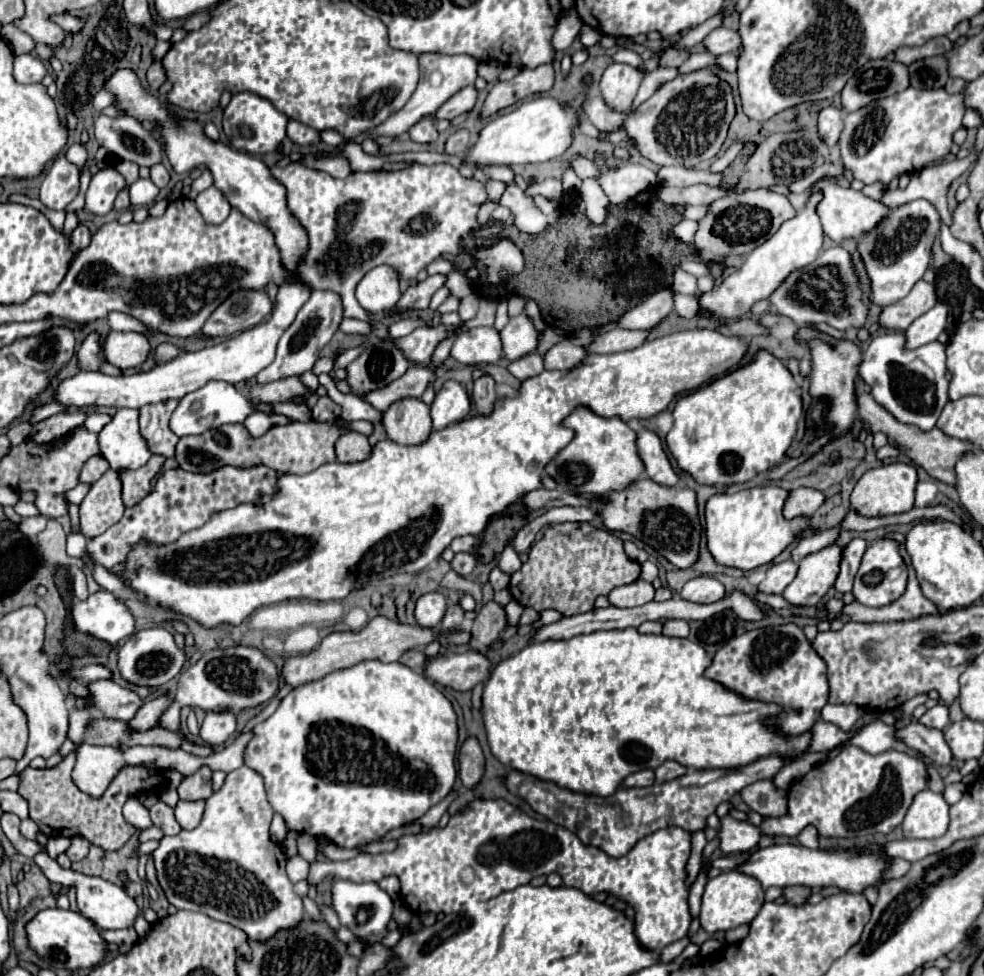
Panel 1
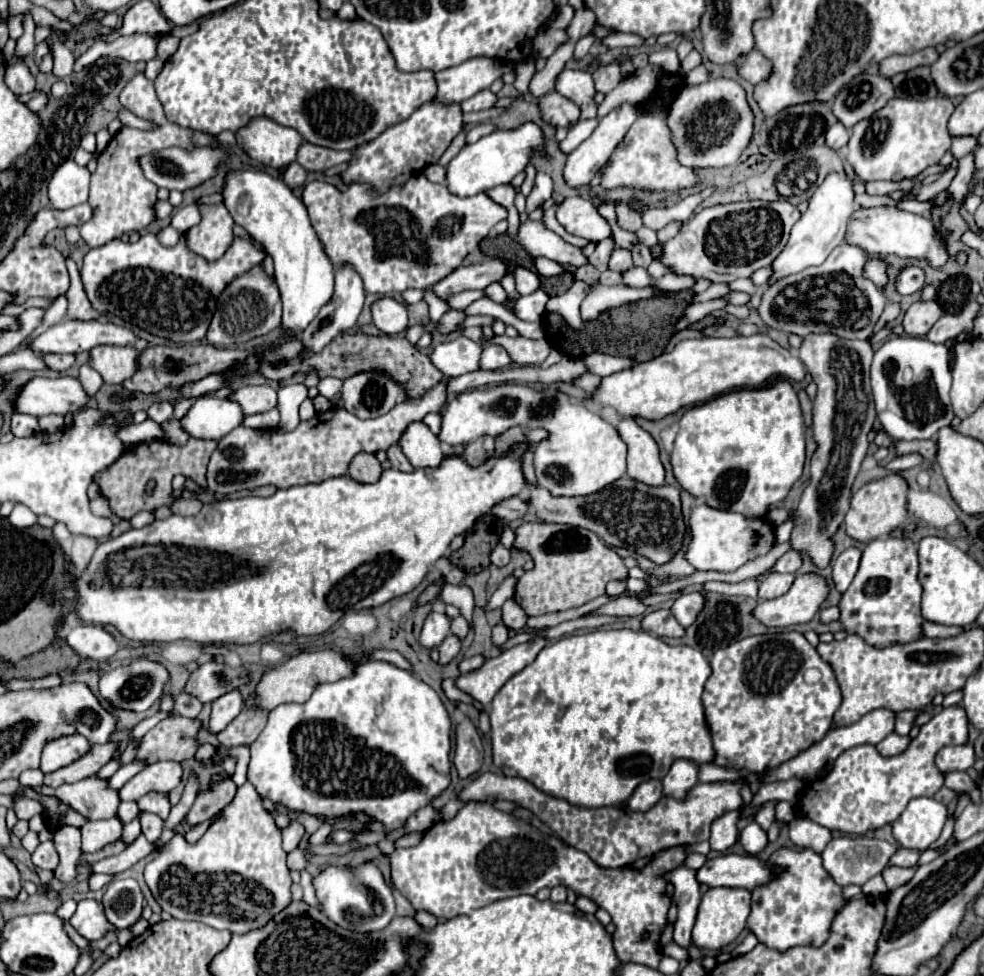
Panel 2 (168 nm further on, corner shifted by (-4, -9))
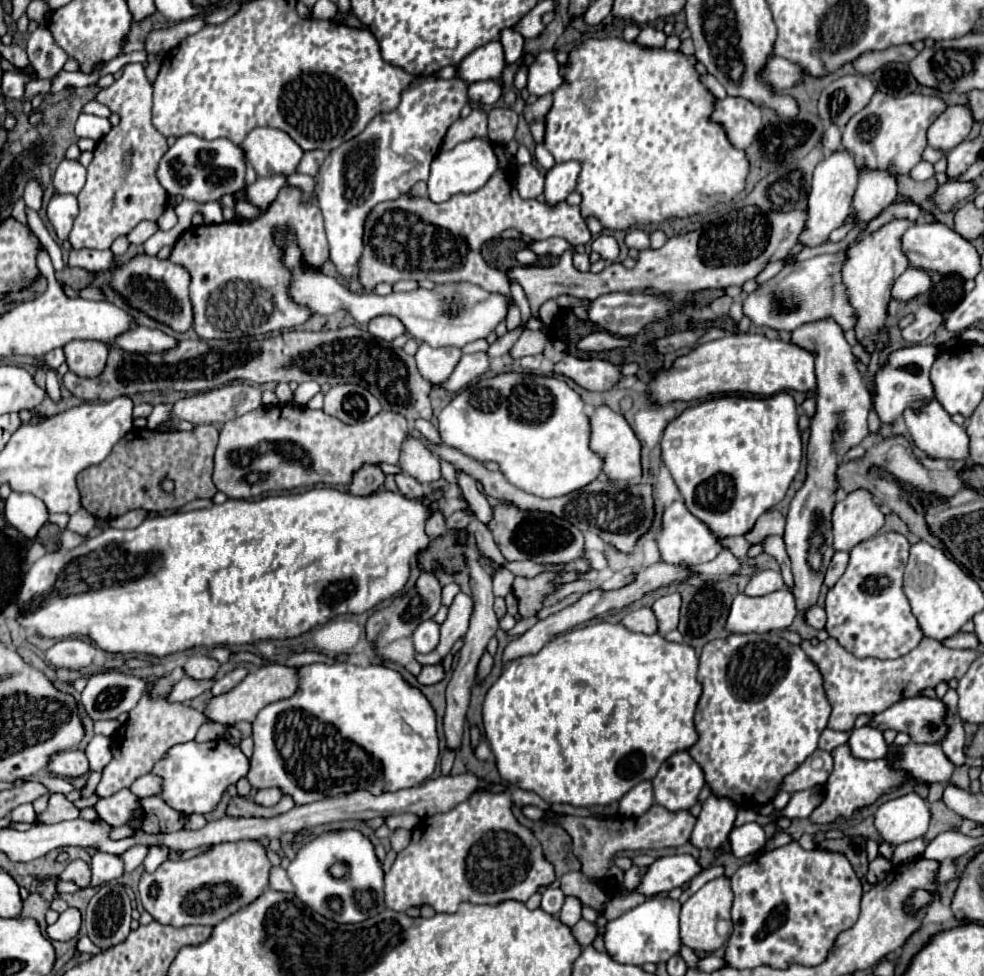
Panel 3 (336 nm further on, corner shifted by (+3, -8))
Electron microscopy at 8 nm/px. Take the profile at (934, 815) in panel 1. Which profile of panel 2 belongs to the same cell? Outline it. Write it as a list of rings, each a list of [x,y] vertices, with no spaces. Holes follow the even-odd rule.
[[[915,797],[893,823],[893,837],[909,849],[929,849],[943,831],[947,807],[933,797]]]

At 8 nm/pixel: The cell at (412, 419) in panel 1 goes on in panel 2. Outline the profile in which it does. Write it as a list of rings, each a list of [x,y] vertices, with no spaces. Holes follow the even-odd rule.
[[[423,421],[409,423],[399,445],[413,467],[437,467],[443,461],[441,441]]]

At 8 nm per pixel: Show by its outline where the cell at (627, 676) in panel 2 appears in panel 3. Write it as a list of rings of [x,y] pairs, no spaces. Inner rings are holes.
[[[596,622],[588,624],[584,628],[568,630],[554,640],[550,640],[538,654],[522,656],[512,660],[500,678],[490,686],[484,706],[482,706],[482,720],[484,720],[484,732],[490,742],[490,748],[496,756],[496,766],[504,782],[518,786],[522,790],[538,794],[542,800],[550,804],[572,804],[572,806],[606,806],[612,802],[618,802],[630,788],[634,788],[638,782],[652,780],[660,768],[660,764],[670,758],[674,752],[688,750],[696,740],[696,728],[694,728],[694,710],[698,704],[698,698],[702,694],[702,686],[696,680],[698,672],[698,656],[692,646],[668,642],[664,636],[656,634],[636,634],[626,630],[622,624],[610,624],[610,622]]]

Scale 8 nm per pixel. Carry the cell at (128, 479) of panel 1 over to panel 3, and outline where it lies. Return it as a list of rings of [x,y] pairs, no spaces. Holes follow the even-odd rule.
[[[214,424],[196,426],[192,432],[156,432],[148,428],[132,428],[110,452],[106,460],[98,466],[88,466],[78,474],[76,484],[80,490],[80,504],[82,508],[98,520],[114,520],[130,510],[156,510],[156,512],[174,512],[190,500],[196,498],[212,498],[218,490],[212,482],[212,468],[214,468],[214,450],[218,444],[218,428]],[[164,478],[174,480],[176,488],[172,494],[160,490],[160,482]]]

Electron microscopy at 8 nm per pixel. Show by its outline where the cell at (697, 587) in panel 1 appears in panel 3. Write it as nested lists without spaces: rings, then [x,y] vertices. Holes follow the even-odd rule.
[[[672,592],[668,596],[658,598],[652,604],[652,612],[658,620],[658,632],[660,634],[668,634],[670,630],[676,630],[678,614],[680,614],[680,594]]]

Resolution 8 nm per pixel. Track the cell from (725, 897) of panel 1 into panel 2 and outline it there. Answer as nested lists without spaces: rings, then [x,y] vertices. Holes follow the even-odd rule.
[[[713,887],[709,889],[699,905],[697,921],[693,927],[693,941],[699,949],[721,951],[729,943],[733,943],[739,933],[745,929],[745,919],[749,917],[749,891],[735,887]]]

